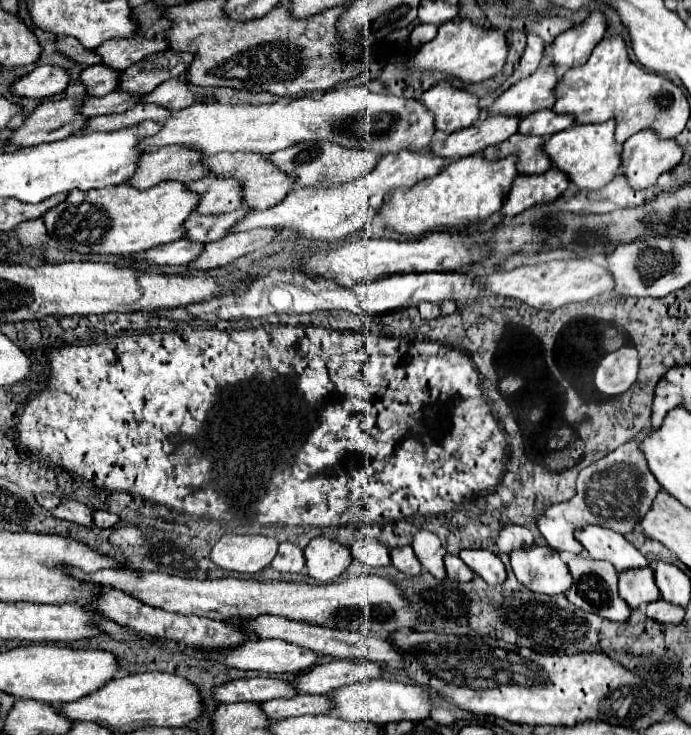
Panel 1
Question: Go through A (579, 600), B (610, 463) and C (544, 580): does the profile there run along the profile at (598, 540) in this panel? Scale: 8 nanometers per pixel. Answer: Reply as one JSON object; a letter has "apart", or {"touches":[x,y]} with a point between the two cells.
{"A":{"touches":[607,561]},"B":{"touches":[596,524]},"C":"apart"}

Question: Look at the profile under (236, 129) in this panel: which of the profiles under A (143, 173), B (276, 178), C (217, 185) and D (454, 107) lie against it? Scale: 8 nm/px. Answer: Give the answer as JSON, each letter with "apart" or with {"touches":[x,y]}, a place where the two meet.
{"A":{"touches":[179,145]},"B":{"touches":[239,151]},"C":"apart","D":{"touches":[431,112]}}

